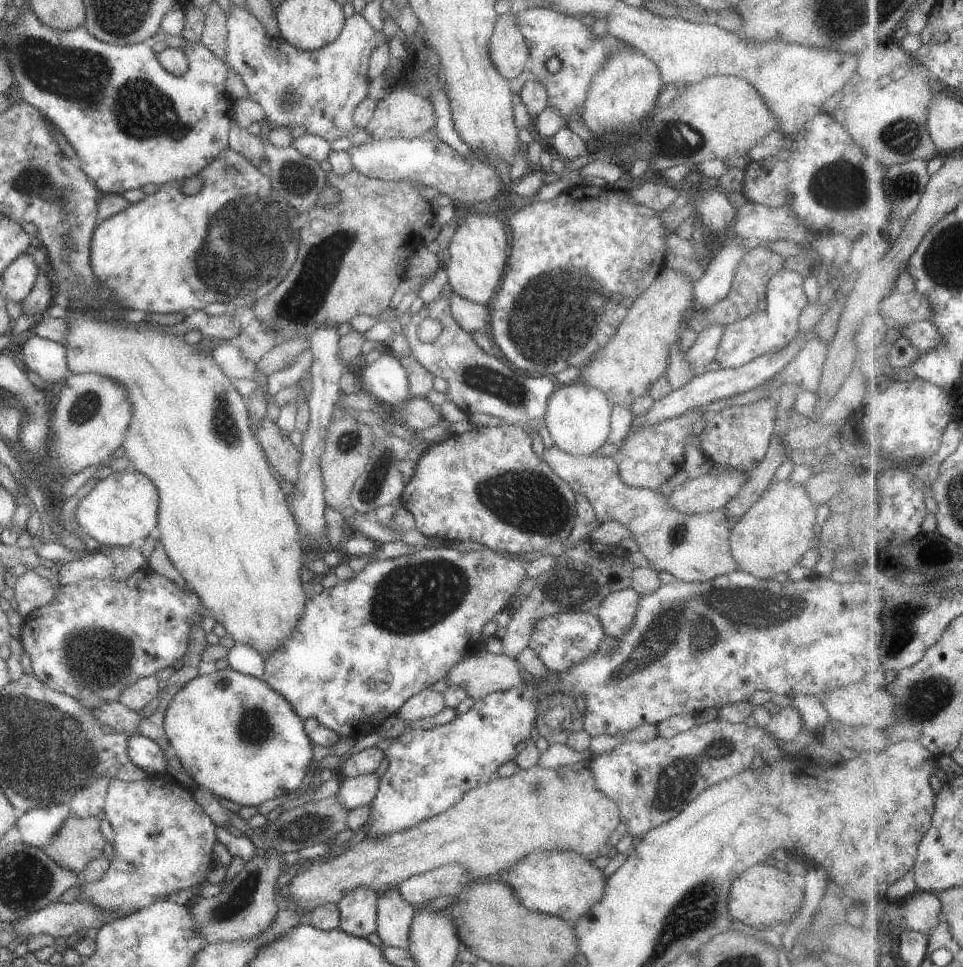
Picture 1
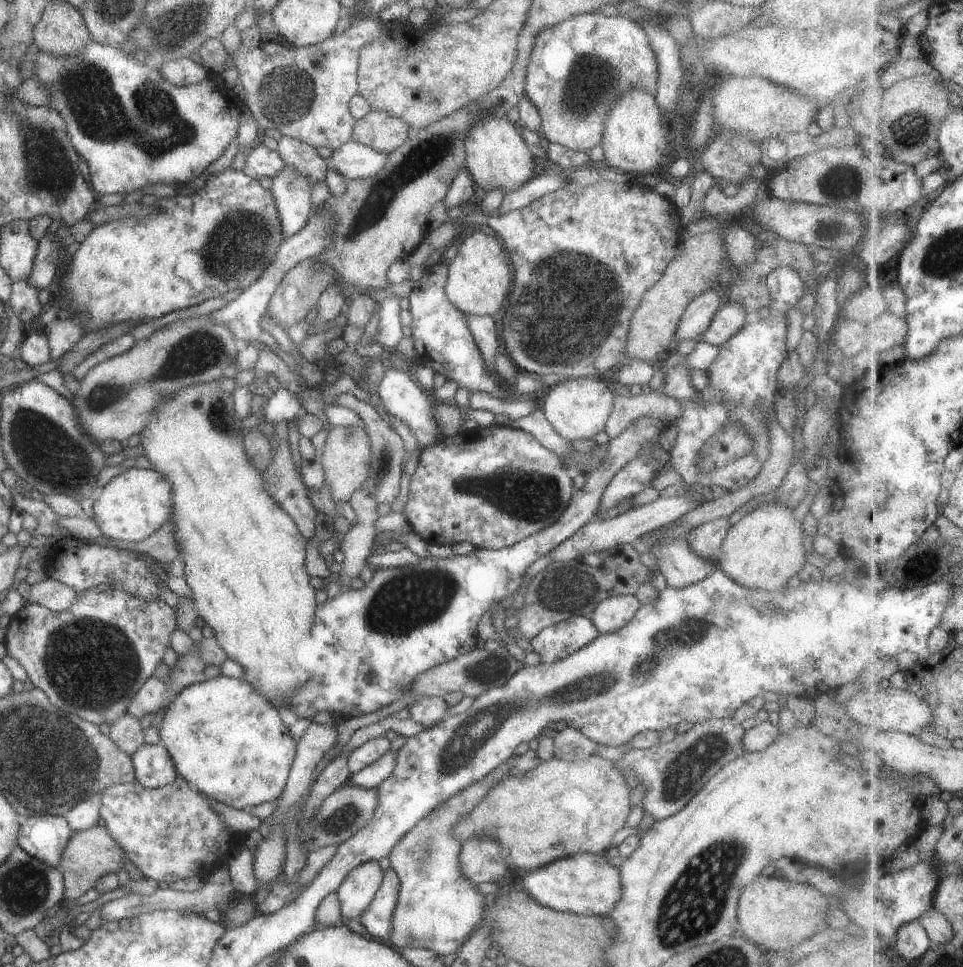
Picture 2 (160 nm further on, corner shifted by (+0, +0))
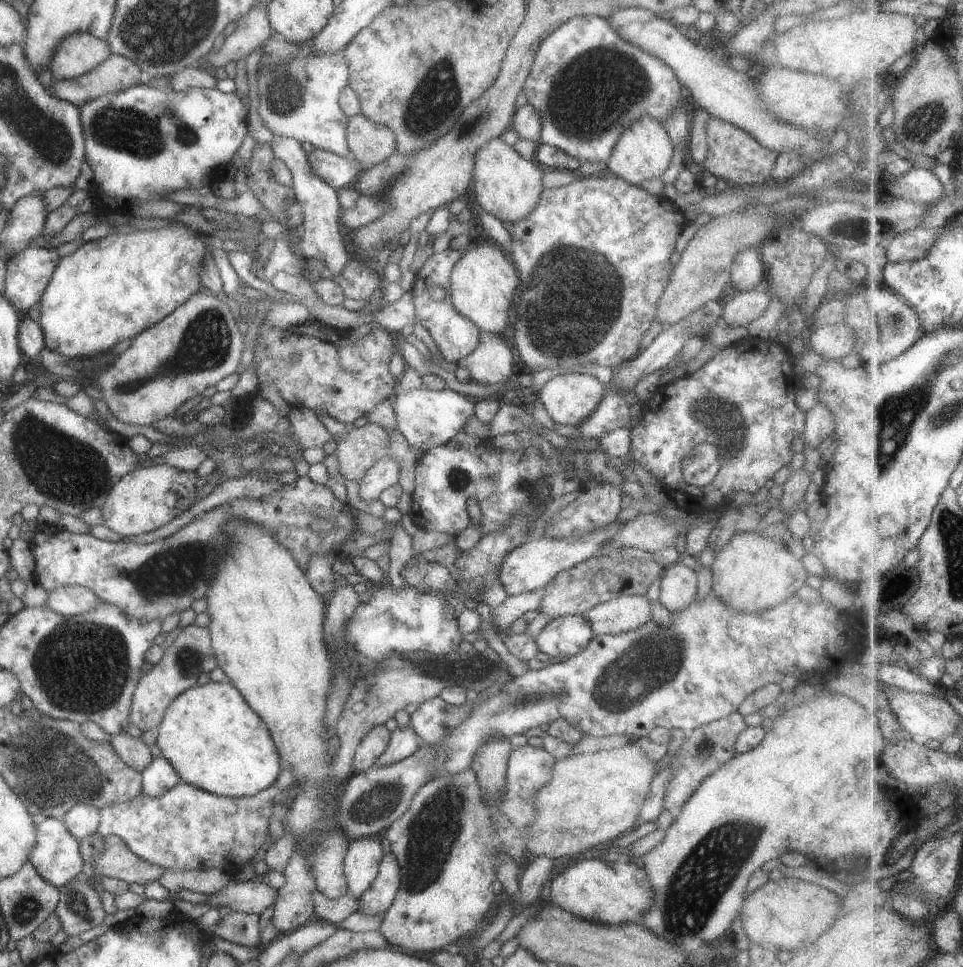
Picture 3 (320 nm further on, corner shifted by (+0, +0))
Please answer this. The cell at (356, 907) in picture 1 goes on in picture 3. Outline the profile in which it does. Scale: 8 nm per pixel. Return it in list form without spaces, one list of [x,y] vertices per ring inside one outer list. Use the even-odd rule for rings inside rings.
[[[376,836],[361,837],[349,842],[342,862],[348,896],[359,898],[371,884],[380,858],[383,856],[381,852],[383,848]]]

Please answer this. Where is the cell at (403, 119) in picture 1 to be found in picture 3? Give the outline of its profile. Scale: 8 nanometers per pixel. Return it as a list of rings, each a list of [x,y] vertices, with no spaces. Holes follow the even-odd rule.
[[[359,114],[348,117],[345,127],[345,140],[349,155],[356,159],[361,170],[384,161],[395,148],[394,134],[386,126],[377,124]]]

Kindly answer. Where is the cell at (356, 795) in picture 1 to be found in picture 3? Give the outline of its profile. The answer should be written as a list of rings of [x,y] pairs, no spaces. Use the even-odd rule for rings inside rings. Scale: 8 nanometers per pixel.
[[[408,725],[396,727],[390,732],[390,737],[381,754],[376,758],[373,765],[388,765],[409,756],[421,744],[420,738]]]

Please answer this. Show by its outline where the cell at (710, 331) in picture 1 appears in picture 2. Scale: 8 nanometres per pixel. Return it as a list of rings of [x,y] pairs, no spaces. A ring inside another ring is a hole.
[[[722,302],[699,340],[719,346],[748,321],[746,310],[738,302]]]

